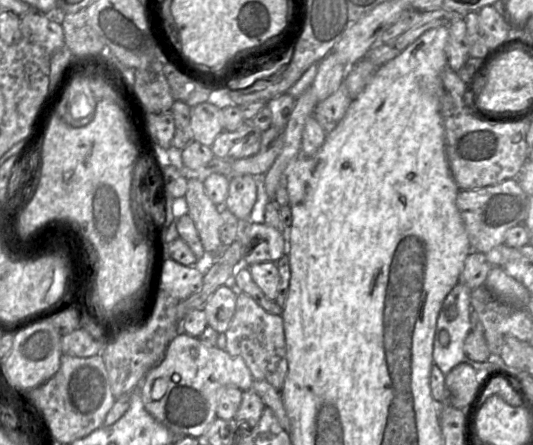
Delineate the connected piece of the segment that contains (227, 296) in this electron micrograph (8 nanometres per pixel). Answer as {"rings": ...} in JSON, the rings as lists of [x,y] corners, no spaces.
{"rings":[[[231,283],[220,286],[204,306],[207,323],[218,333],[225,333],[236,309],[238,291]]]}

